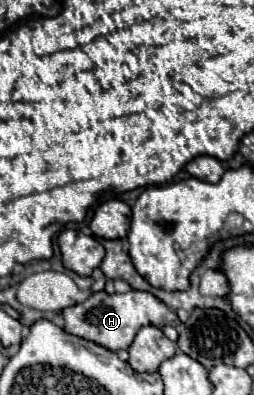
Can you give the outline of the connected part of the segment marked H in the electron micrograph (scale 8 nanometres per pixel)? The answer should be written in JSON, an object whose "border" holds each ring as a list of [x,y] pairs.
{"border":[[[140,290],[126,292],[126,294],[94,292],[82,304],[76,304],[64,310],[62,318],[64,318],[64,332],[96,342],[98,346],[110,348],[112,352],[122,350],[122,348],[126,350],[132,344],[134,334],[140,326],[150,324],[150,326],[162,328],[166,324],[174,324],[174,326],[180,324],[178,316],[164,302],[154,298],[150,292],[140,292]]]}

